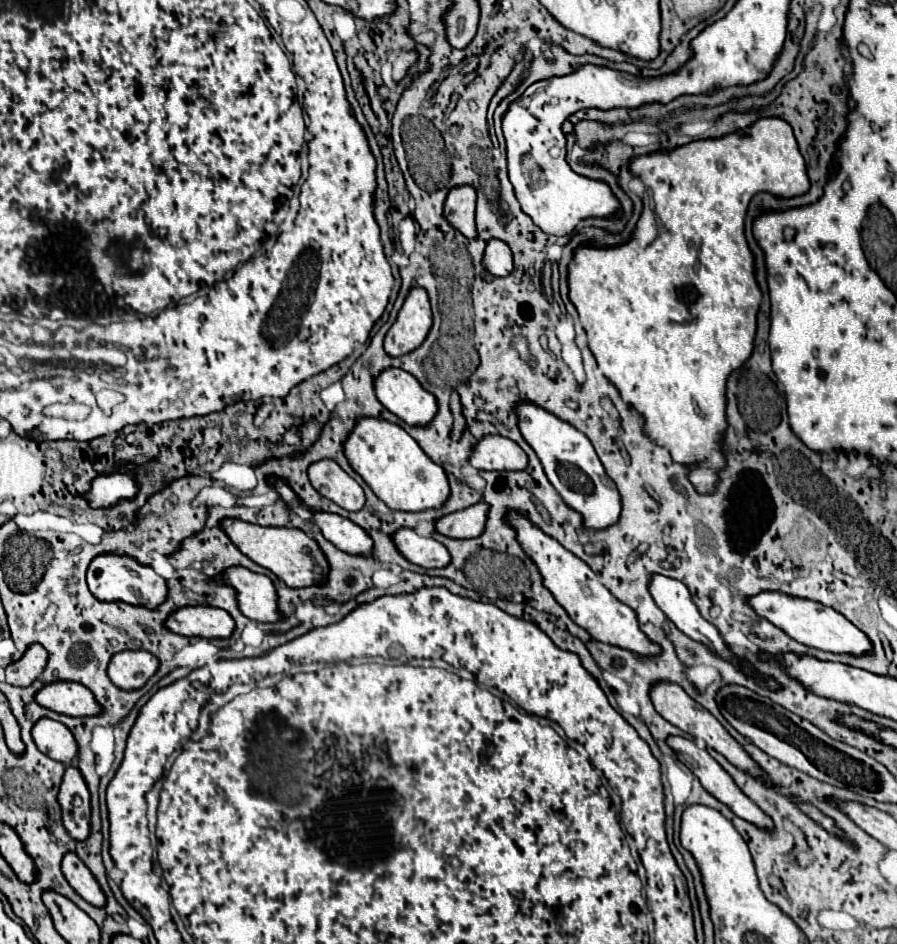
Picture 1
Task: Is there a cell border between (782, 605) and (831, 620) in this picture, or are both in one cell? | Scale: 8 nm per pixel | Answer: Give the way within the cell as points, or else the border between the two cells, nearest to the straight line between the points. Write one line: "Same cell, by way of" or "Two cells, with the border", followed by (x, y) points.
Same cell, by way of (806, 618)

